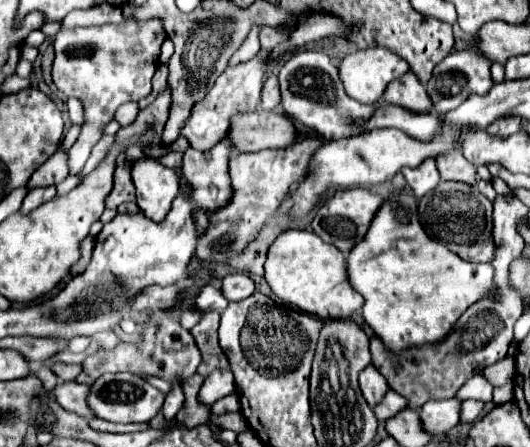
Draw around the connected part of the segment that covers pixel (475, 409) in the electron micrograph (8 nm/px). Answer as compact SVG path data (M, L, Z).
M463 401L461 405L461 423L473 423L479 419L479 415L483 413L485 403L477 403L477 401Z

